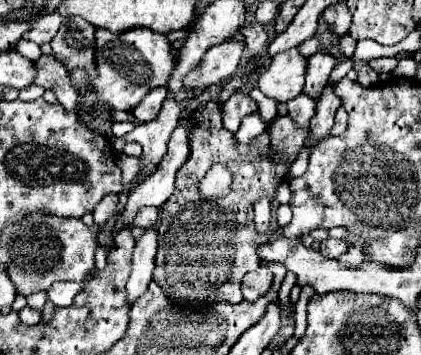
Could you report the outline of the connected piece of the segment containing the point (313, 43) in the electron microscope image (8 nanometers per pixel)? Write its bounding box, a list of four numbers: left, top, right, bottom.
[297,35,319,61]

